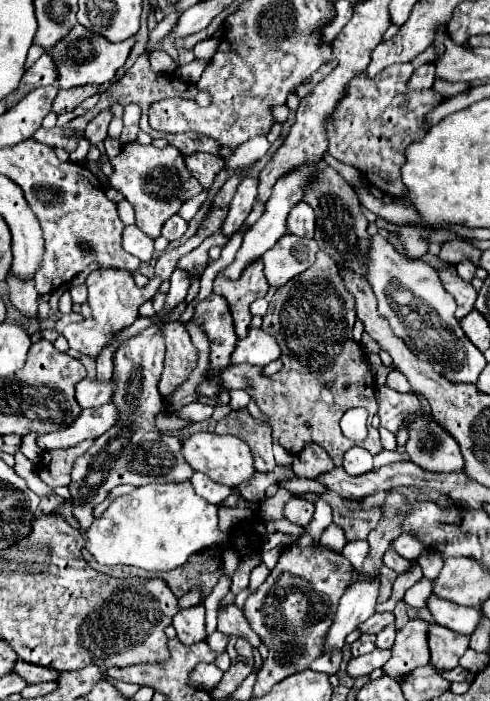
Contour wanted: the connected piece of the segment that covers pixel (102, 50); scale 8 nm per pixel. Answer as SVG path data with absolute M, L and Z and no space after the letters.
M76 25L70 35L66 35L52 51L50 55L56 61L58 67L58 87L62 89L70 89L70 87L78 87L78 85L86 85L86 83L96 83L96 85L104 85L110 83L116 75L116 71L124 65L124 61L128 59L128 53L132 49L132 45L136 43L134 39L126 39L122 43L112 43L108 39L104 39L102 35L92 35L90 31L86 31L86 27Z

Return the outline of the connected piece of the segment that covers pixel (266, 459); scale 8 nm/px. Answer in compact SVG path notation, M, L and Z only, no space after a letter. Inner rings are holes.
M246 407L238 409L238 411L230 411L224 419L218 421L216 431L220 435L230 433L230 435L236 435L242 441L246 441L248 447L252 449L256 471L274 469L276 461L272 455L272 431L266 423L254 419Z

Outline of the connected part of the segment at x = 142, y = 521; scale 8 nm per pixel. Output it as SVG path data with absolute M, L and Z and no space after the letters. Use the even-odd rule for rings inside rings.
M190 481L182 483L152 483L130 491L128 495L118 497L108 505L108 509L94 519L90 529L86 531L86 549L94 555L94 559L102 565L134 565L148 571L170 571L188 561L188 557L196 551L208 549L212 545L224 543L226 535L218 529L218 507L214 503L206 503L192 489Z

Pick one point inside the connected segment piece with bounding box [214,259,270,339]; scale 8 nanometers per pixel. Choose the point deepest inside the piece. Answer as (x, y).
(242, 292)

